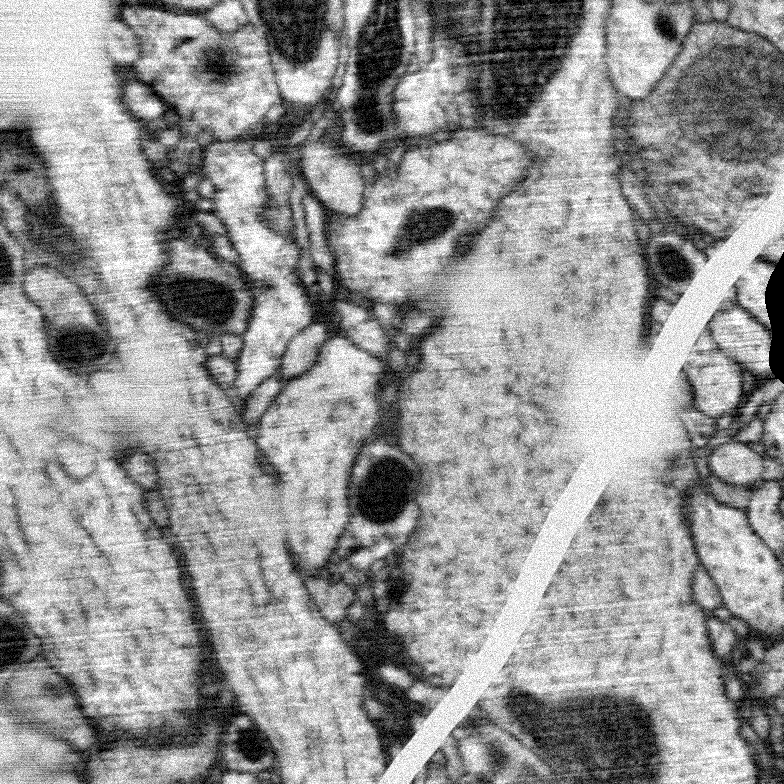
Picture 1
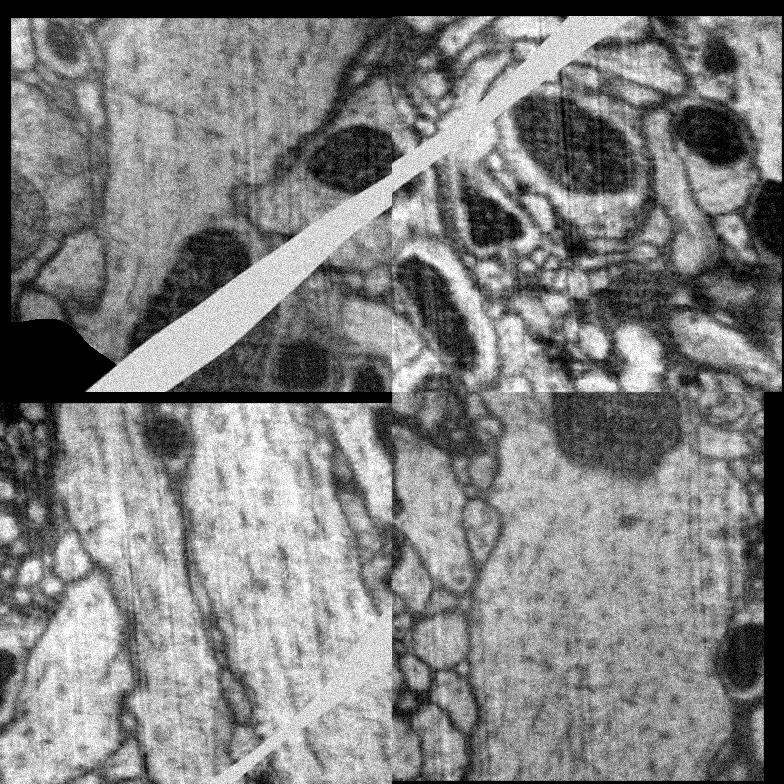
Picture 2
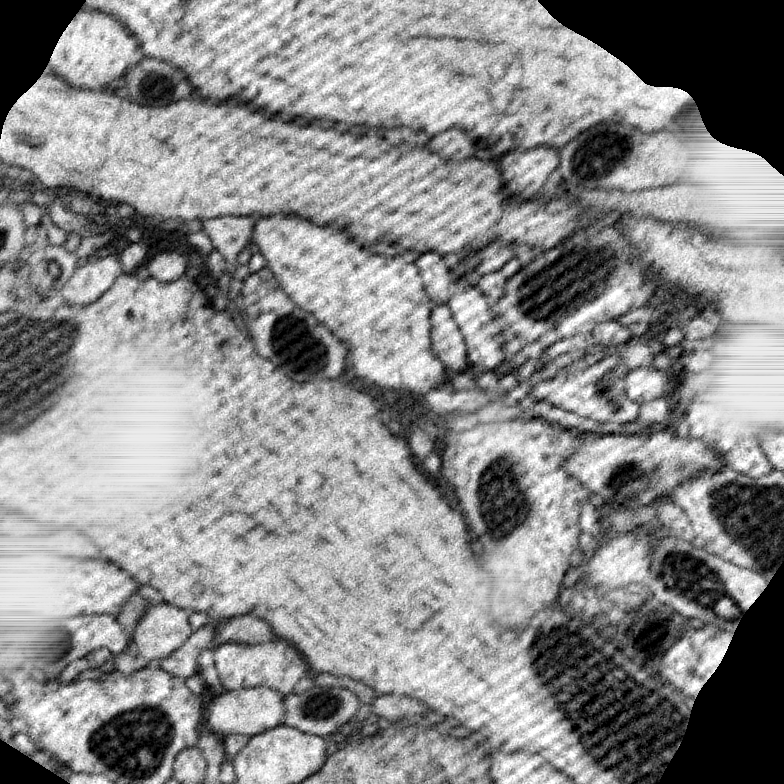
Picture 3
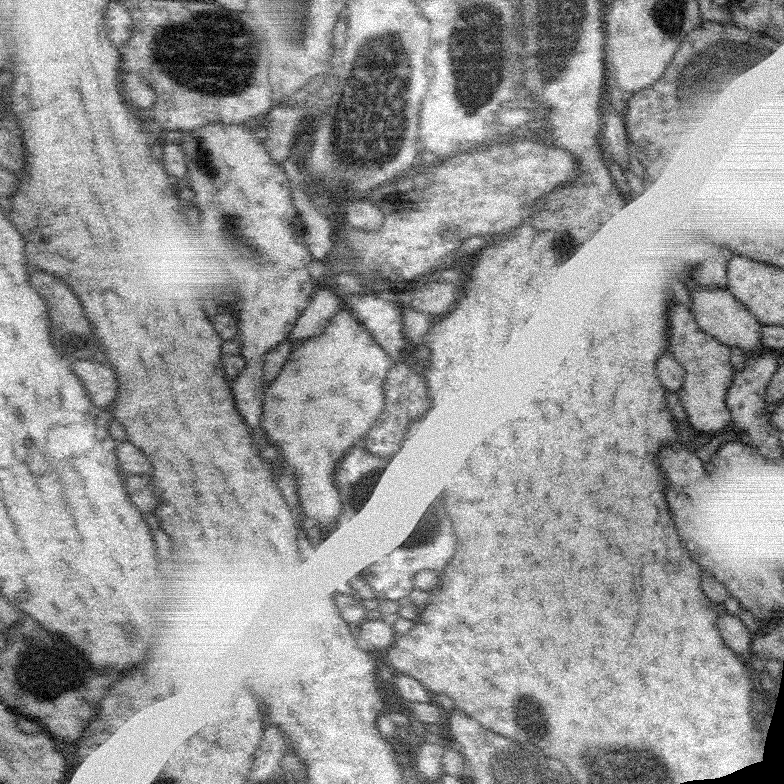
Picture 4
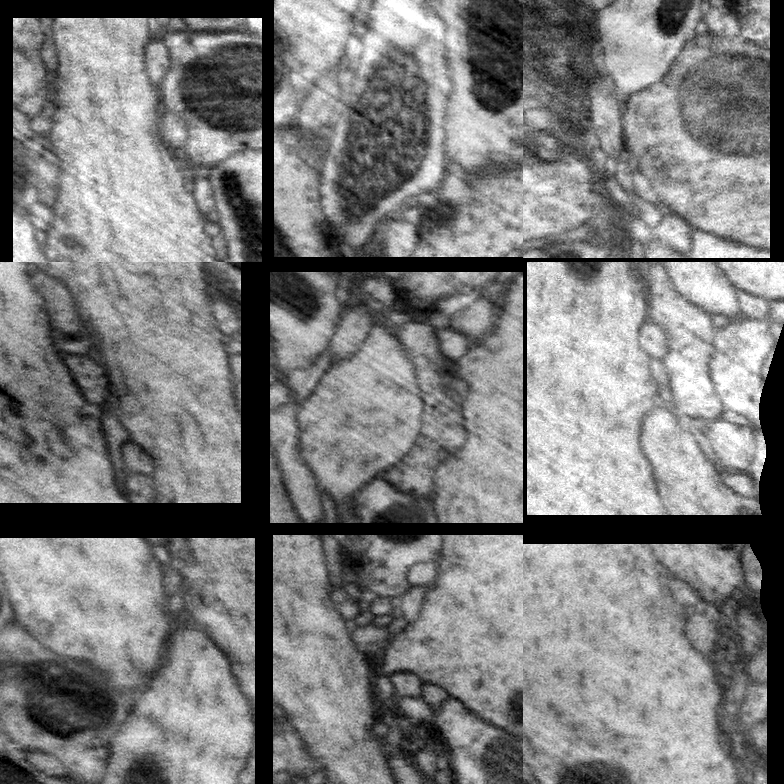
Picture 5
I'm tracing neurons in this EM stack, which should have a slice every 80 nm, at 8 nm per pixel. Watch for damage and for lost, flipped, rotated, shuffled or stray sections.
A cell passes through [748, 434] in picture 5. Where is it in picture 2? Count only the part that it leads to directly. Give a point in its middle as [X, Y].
[441, 639]

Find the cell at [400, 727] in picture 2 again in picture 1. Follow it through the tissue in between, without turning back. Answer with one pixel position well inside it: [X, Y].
[735, 330]

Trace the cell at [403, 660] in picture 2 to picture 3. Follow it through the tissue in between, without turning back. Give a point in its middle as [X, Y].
[182, 664]

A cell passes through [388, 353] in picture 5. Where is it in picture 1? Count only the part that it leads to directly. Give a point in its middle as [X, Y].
[311, 434]

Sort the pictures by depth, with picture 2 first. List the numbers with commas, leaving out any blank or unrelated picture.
2, 3, 1, 4, 5

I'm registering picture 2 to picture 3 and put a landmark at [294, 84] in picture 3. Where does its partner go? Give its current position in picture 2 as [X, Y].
[231, 567]

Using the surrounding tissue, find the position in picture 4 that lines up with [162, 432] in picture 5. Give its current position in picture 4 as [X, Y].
[163, 433]

